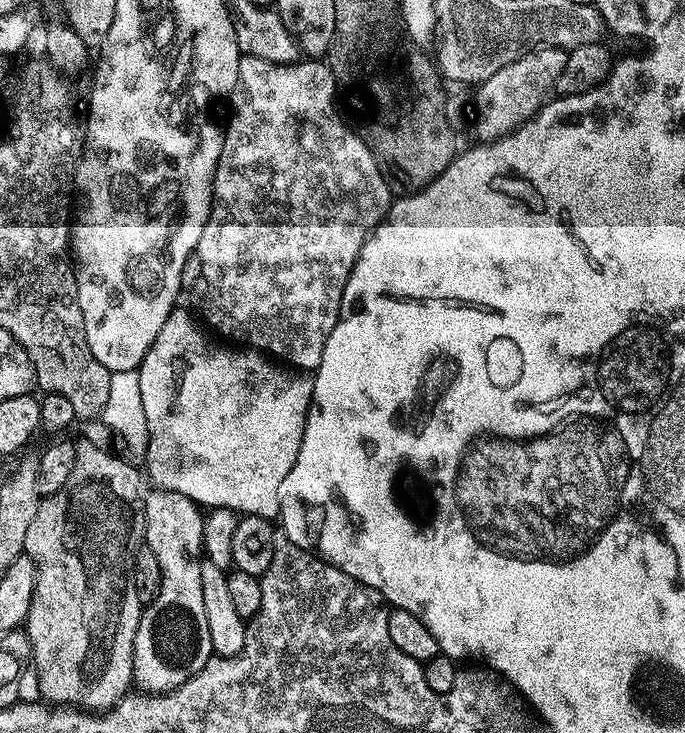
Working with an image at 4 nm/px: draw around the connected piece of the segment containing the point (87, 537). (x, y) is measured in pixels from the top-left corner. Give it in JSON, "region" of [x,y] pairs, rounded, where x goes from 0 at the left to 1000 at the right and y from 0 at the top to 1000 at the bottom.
{"region":[[[121,598],[109,602],[111,628],[108,641],[95,663],[85,673],[66,675],[51,698],[42,722],[38,723],[38,739],[35,741],[36,757],[45,761],[51,769],[51,802],[45,816],[44,832],[38,847],[38,866],[47,892],[45,905],[53,905],[53,933],[66,956],[76,963],[104,963],[107,967],[127,969],[134,974],[146,974],[165,966],[182,950],[188,948],[194,937],[193,894],[196,892],[196,870],[201,865],[201,849],[210,827],[204,823],[201,808],[196,801],[194,775],[199,771],[200,753],[209,746],[212,729],[212,696],[209,685],[210,659],[207,644],[184,630],[181,626],[166,622],[161,614],[146,613],[137,604]]]}

